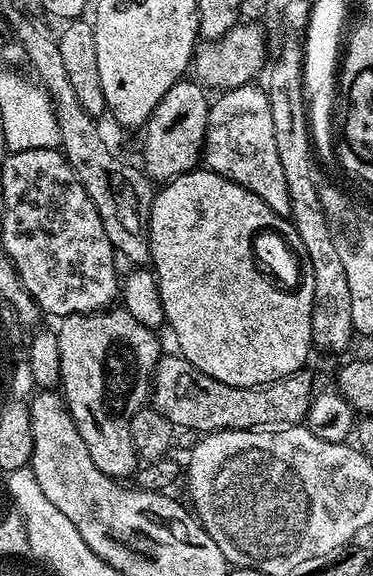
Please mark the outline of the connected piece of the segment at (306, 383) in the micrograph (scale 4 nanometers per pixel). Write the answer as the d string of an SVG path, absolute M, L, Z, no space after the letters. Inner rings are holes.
M172 353L164 354L155 369L151 405L180 430L208 433L269 429L302 424L316 389L317 384L309 369L299 370L293 376L271 385L235 388L204 375L179 354Z

